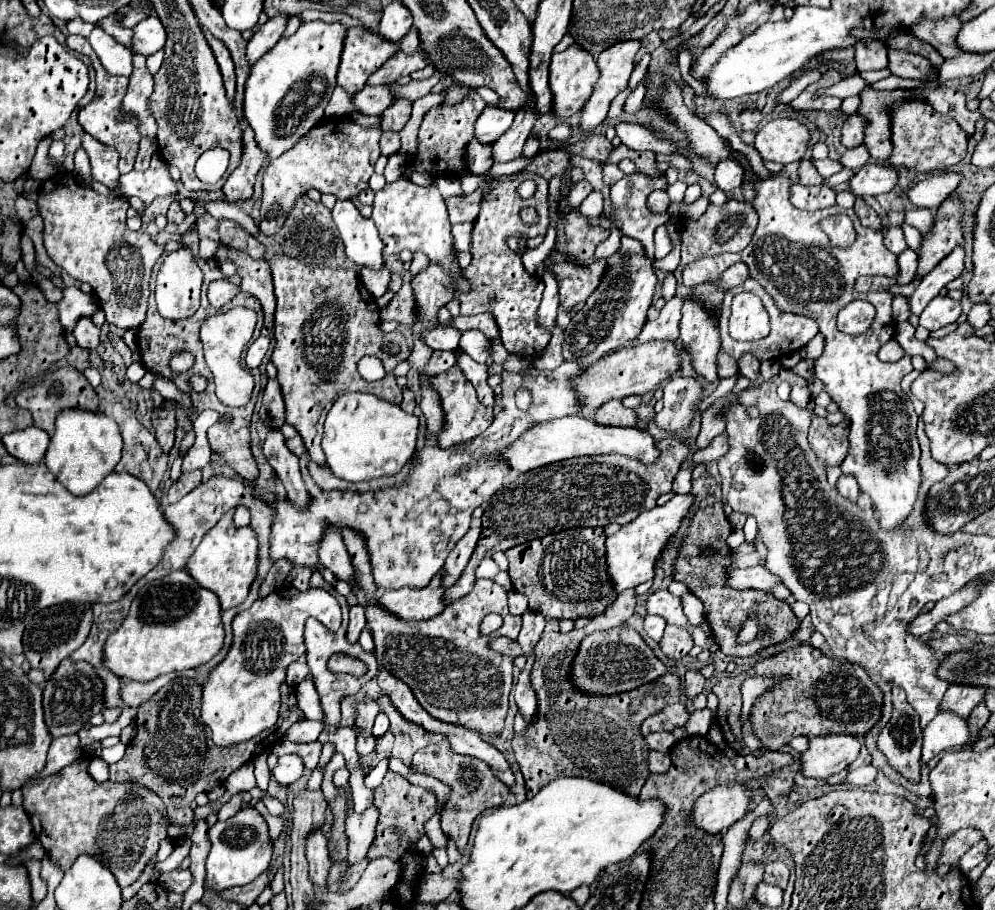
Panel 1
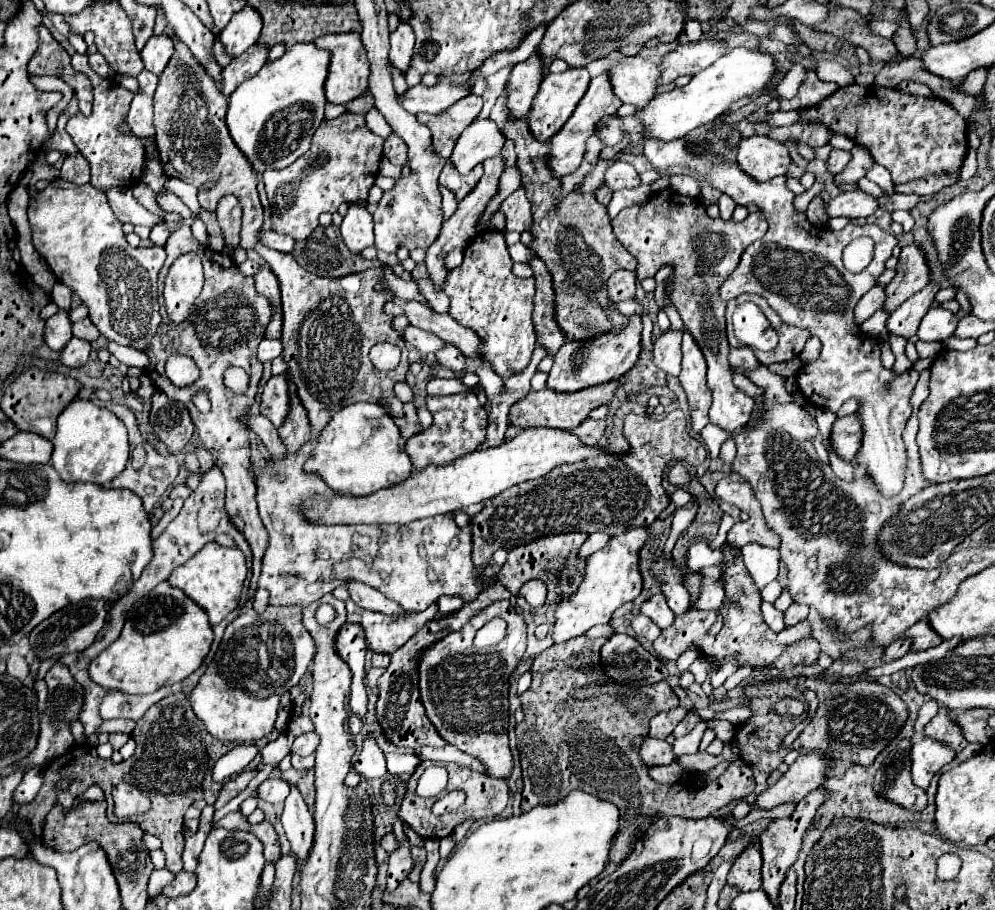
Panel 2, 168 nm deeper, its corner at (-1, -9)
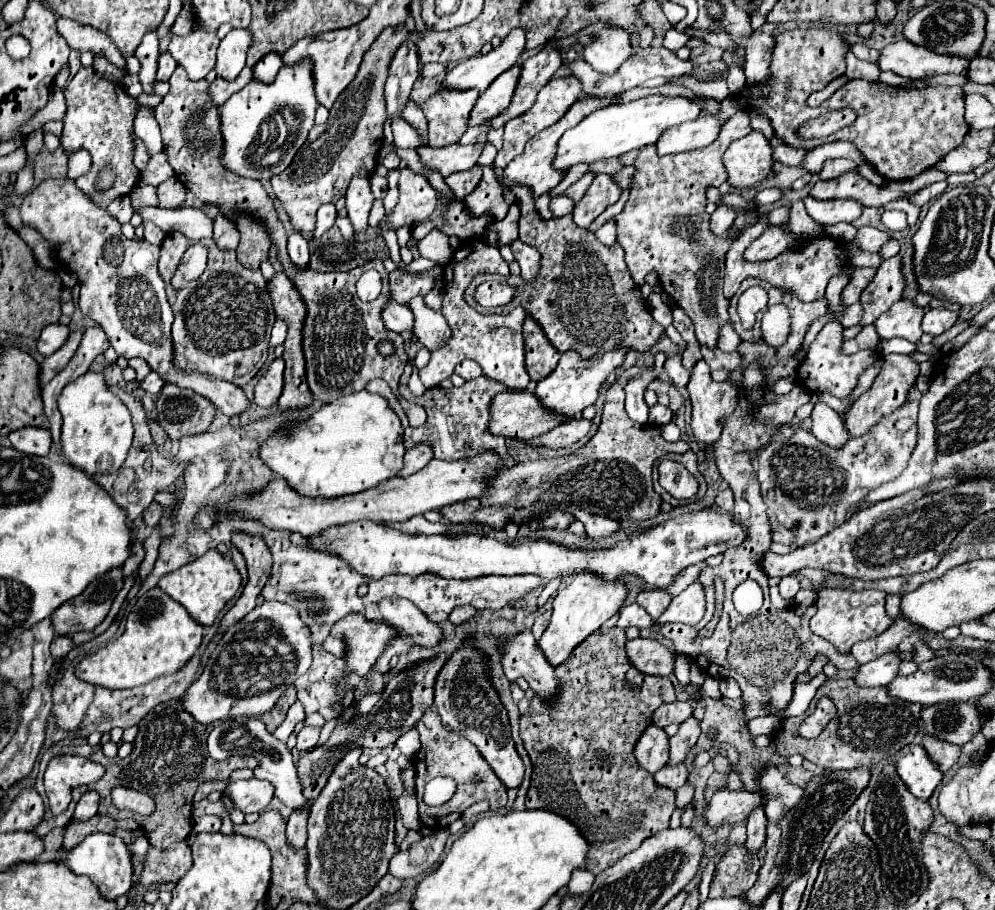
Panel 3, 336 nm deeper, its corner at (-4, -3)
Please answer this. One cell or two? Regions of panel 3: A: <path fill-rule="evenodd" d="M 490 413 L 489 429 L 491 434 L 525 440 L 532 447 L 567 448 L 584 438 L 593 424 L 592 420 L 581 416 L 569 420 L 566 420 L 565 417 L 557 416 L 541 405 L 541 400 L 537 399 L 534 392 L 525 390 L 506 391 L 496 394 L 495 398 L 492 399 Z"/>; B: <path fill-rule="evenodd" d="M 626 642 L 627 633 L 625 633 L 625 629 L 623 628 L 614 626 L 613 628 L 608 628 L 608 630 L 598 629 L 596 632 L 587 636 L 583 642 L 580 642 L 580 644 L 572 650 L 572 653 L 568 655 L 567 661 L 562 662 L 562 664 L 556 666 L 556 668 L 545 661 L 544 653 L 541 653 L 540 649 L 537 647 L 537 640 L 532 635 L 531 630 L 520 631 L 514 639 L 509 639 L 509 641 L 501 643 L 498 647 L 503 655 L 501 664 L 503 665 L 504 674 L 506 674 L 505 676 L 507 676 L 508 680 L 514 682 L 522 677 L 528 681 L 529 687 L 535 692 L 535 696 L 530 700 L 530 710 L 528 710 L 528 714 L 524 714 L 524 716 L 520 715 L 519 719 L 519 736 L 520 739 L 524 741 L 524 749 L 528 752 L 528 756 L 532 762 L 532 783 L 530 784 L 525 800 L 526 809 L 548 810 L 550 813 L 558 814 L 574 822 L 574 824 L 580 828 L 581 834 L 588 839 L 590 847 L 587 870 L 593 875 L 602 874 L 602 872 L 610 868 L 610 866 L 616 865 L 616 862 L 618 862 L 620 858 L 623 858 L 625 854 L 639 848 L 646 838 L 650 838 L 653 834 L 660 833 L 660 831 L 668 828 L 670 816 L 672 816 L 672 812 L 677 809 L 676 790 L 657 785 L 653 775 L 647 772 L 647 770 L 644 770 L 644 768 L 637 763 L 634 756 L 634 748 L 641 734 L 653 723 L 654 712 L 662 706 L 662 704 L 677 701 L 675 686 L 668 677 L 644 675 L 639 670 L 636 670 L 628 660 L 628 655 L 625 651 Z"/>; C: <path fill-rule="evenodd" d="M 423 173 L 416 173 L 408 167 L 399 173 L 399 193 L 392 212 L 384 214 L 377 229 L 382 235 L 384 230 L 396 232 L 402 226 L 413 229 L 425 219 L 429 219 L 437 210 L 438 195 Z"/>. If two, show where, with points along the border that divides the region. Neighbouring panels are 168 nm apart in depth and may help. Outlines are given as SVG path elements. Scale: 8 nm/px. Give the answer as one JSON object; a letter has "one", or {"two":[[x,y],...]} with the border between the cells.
{"A":{"two":[[565,420],[546,431],[528,442]]},"B":{"two":[[554,668],[553,674],[558,683],[558,691],[549,699],[543,699],[535,695]]},"C":"one"}

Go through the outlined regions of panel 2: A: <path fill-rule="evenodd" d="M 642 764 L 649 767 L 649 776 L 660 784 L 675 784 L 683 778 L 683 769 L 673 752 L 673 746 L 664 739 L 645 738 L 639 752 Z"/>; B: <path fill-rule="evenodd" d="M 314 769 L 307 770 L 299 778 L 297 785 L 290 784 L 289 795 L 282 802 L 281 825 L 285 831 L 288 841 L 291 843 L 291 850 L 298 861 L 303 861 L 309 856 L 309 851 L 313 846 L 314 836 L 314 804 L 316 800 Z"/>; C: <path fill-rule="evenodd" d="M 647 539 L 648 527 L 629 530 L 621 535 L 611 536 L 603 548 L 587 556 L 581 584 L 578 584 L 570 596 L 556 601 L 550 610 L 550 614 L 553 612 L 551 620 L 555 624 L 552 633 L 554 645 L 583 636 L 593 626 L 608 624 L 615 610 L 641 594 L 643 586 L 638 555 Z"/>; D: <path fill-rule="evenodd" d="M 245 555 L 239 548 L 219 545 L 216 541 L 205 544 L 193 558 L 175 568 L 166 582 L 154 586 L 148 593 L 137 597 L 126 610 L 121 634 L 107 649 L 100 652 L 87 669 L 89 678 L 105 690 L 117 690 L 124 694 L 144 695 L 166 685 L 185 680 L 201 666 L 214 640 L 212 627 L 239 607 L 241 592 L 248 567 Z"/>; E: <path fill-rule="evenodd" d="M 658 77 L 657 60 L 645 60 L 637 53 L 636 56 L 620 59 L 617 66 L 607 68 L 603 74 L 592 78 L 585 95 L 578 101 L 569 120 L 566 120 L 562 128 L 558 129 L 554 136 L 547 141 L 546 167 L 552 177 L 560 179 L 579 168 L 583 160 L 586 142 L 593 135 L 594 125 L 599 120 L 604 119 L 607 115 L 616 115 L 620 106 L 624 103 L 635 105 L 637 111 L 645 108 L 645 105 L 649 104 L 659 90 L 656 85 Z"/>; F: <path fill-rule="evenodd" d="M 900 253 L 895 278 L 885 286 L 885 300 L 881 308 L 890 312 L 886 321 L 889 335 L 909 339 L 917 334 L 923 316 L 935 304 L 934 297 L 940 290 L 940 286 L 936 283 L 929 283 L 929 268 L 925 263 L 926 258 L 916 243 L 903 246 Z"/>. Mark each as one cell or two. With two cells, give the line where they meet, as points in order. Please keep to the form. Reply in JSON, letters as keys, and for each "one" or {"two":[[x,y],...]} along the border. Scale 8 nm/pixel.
{"A":{"two":[[676,758],[668,764],[649,767]]},"B":{"two":[[296,785],[306,805],[312,810]]},"C":"one","D":{"two":[[165,582],[181,590],[194,602],[205,613],[211,627]]},"E":{"two":[[604,72],[612,92],[623,103]]},"F":{"two":[[929,283],[905,299],[890,313]]}}

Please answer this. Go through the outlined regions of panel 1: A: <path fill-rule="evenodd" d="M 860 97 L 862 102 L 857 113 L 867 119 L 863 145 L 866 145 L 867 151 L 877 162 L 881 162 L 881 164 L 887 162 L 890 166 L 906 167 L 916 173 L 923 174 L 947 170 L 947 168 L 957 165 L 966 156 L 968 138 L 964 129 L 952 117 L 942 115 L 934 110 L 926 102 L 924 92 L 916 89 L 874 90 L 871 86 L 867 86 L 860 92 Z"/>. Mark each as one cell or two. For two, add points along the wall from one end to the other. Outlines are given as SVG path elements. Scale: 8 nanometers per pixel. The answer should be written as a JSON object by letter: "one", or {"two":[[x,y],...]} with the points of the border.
{"A":{"two":[[925,102],[919,99],[904,100],[890,108],[892,150],[887,161]]}}

